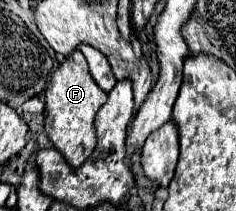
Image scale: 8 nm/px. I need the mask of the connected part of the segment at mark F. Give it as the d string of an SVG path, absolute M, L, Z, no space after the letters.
M78 49L72 51L66 57L66 61L54 71L44 91L44 97L46 97L44 123L50 141L72 167L80 167L96 147L94 115L106 103L106 93L94 83L92 75L88 73L88 63L84 61L84 55Z

